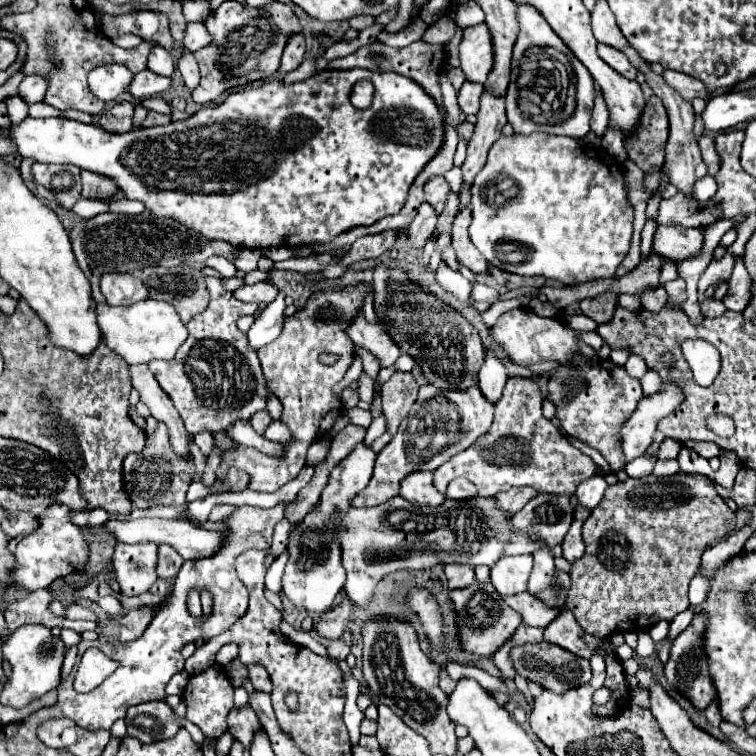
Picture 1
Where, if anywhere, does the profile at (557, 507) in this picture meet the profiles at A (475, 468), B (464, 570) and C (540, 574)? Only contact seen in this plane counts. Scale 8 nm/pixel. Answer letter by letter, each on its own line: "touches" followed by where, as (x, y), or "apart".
A: touches (553, 494)
B: apart
C: touches (539, 548)

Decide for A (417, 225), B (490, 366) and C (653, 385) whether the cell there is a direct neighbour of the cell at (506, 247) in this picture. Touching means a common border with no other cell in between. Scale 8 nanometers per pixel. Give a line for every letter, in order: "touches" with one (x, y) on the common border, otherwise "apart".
A: apart
B: apart
C: apart

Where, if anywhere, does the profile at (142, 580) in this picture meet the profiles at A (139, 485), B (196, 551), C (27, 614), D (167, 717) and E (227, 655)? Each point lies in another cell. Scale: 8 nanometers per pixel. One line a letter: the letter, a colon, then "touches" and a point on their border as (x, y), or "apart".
A: apart
B: touches (138, 542)
C: apart
D: apart
E: apart

